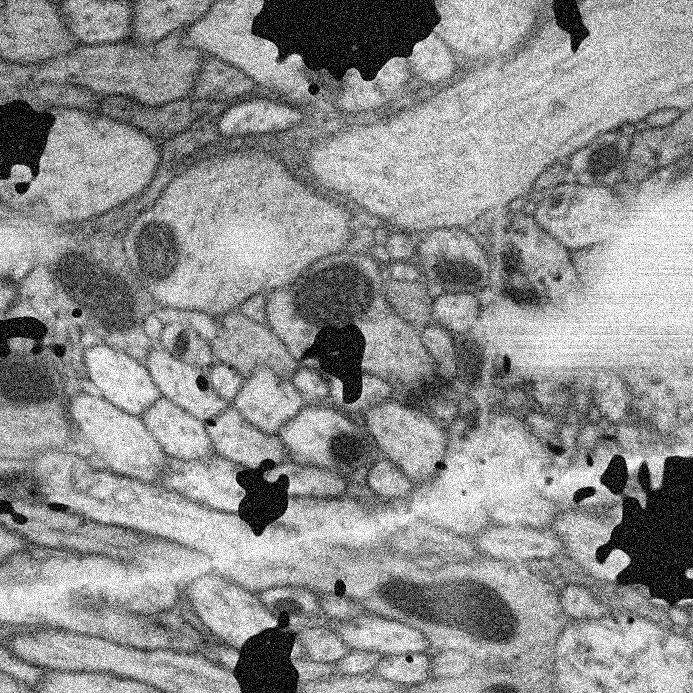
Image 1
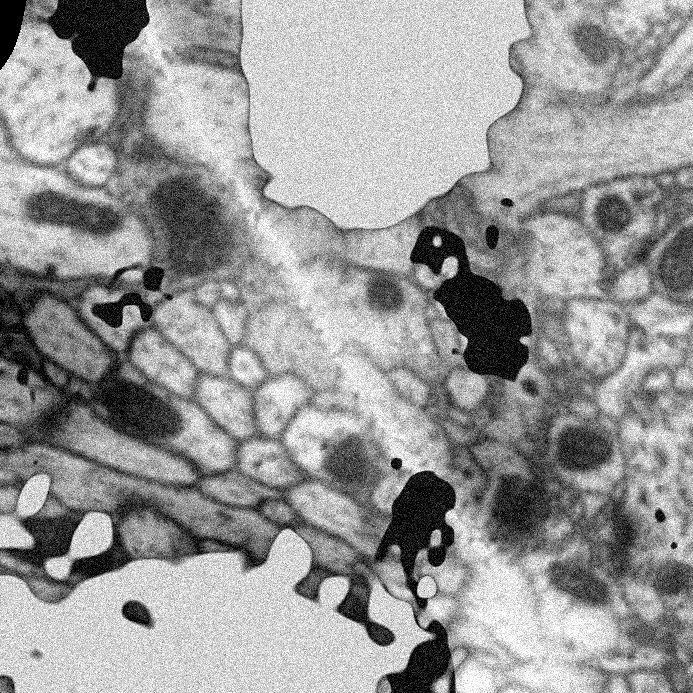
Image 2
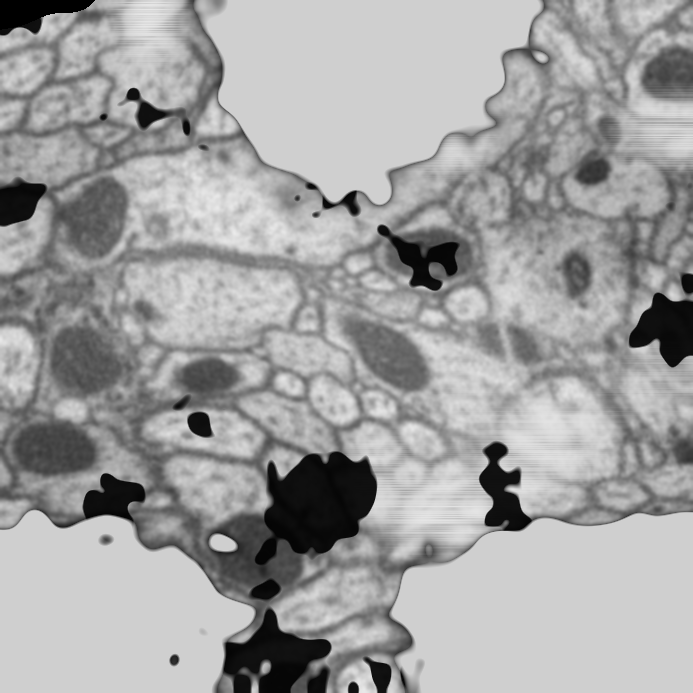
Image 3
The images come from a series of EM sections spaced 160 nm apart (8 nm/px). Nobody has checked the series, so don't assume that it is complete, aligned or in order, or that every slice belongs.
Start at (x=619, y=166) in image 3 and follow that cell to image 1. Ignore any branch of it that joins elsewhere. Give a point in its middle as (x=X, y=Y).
(x=581, y=217)

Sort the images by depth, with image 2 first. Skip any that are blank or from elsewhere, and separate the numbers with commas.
2, 1, 3

